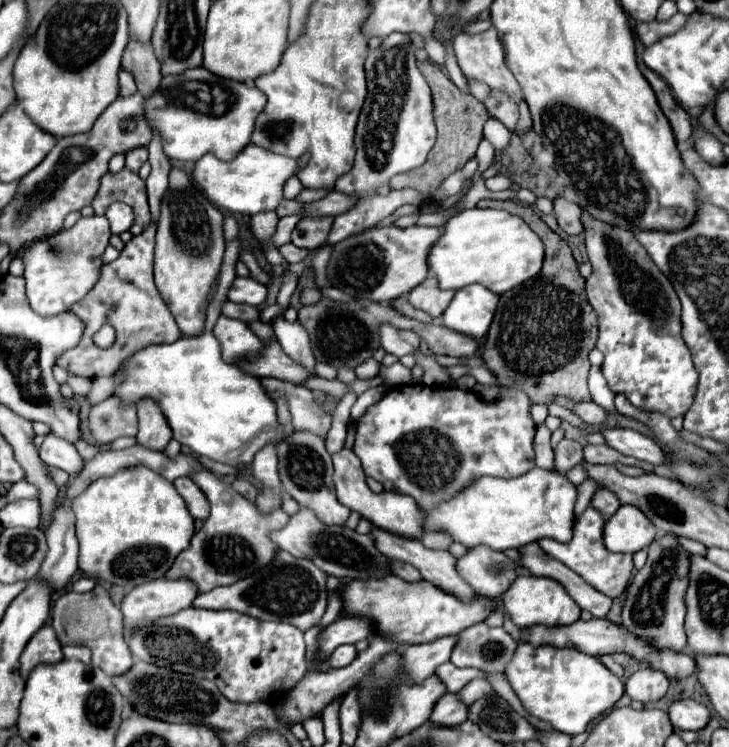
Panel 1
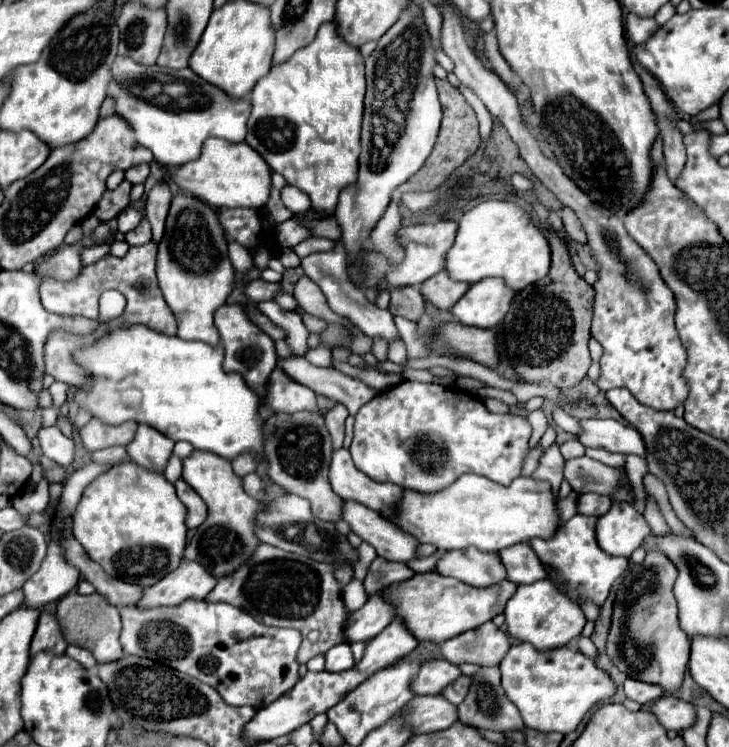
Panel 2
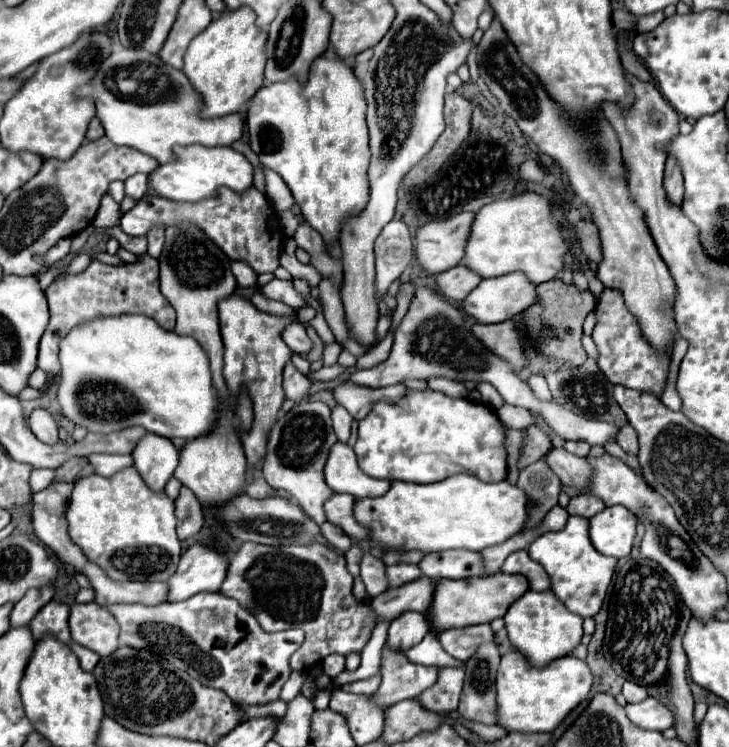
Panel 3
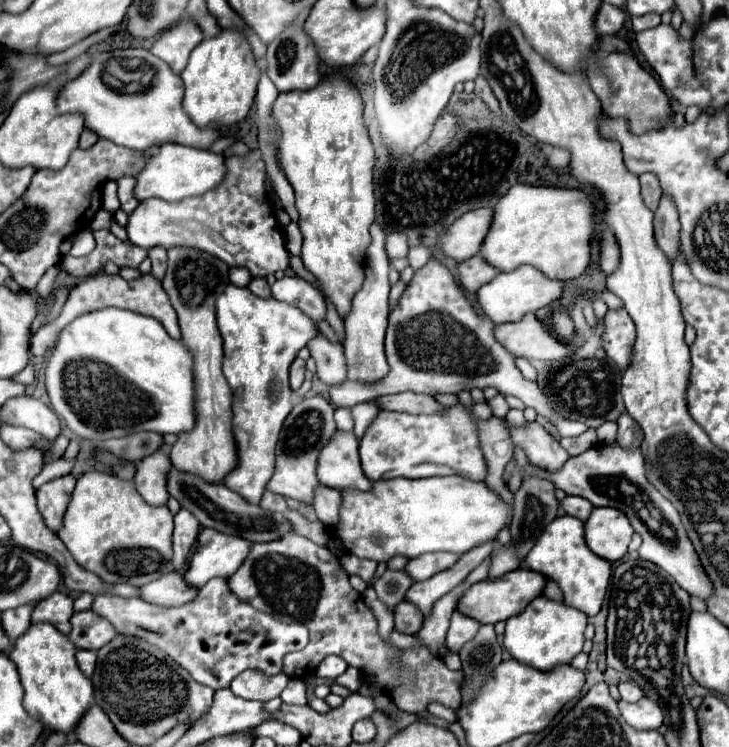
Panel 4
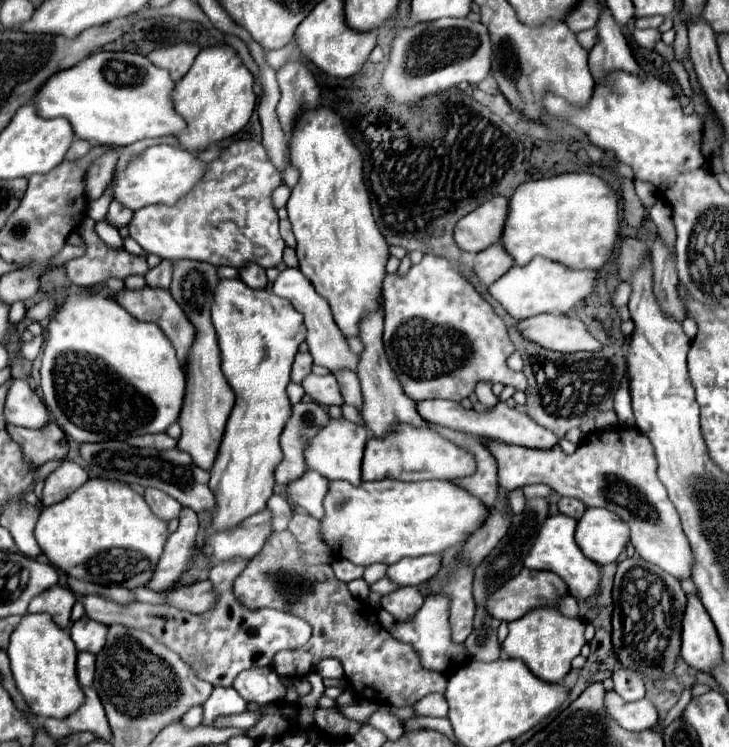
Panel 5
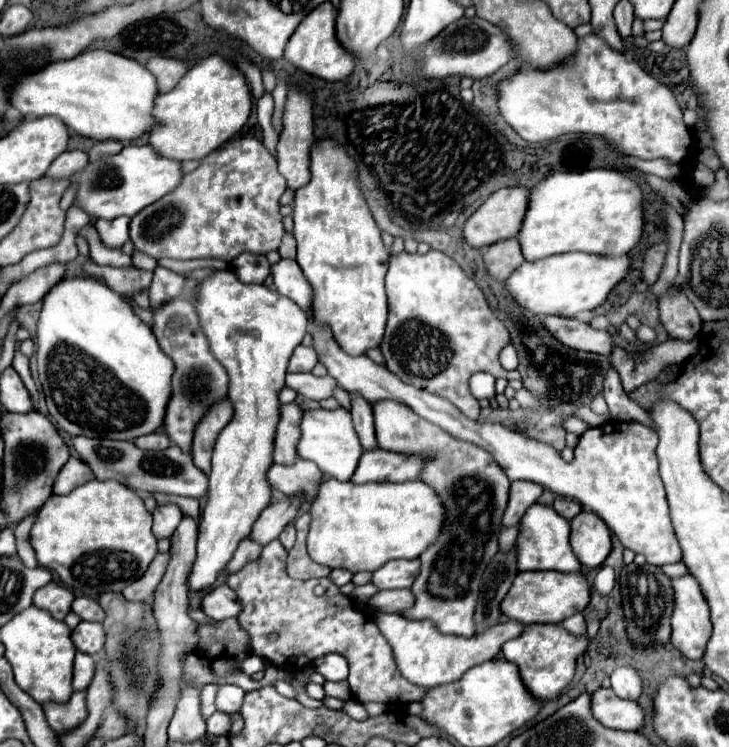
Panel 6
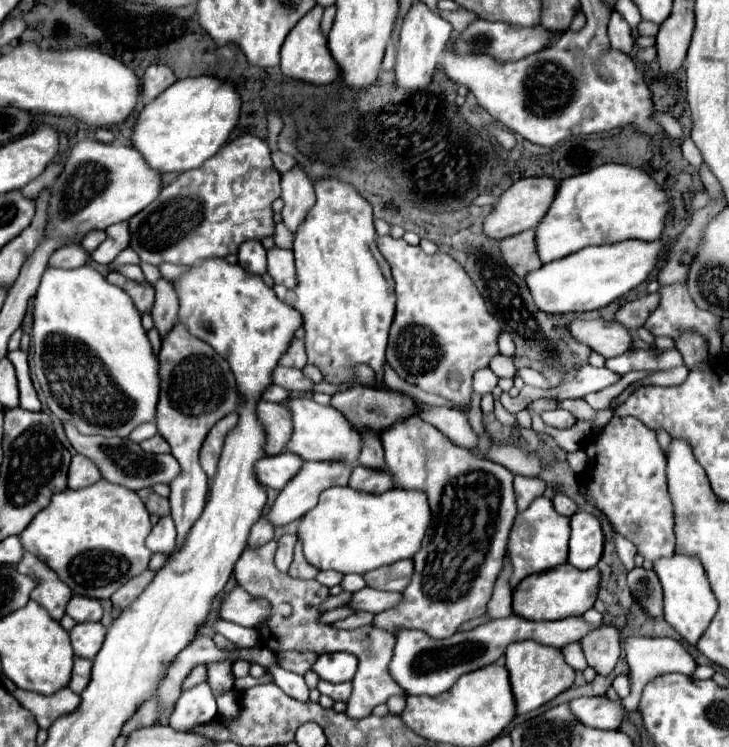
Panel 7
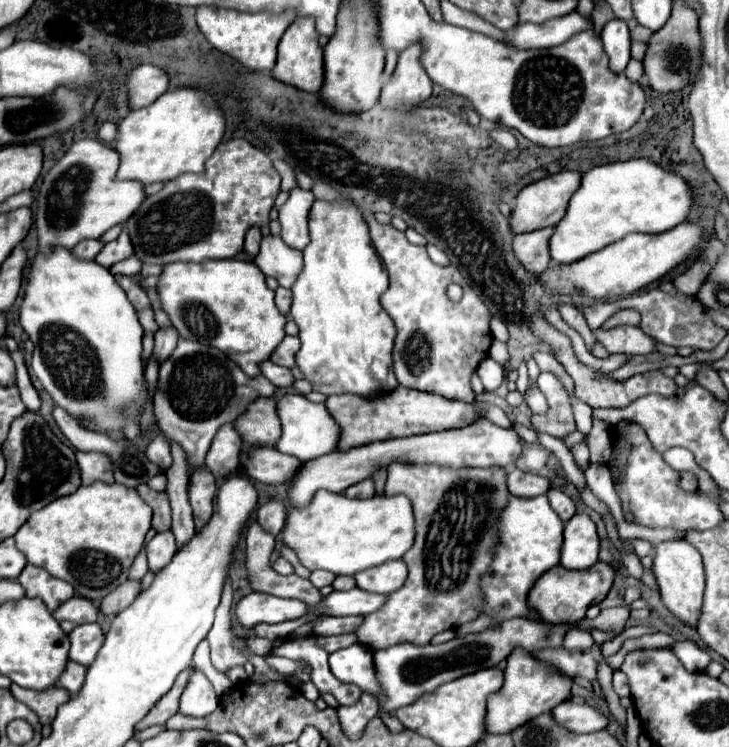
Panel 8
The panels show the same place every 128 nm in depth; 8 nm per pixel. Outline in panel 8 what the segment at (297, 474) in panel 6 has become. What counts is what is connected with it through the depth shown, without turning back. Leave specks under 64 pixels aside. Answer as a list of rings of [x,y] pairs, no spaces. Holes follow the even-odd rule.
[[[272,446],[250,448],[240,458],[242,470],[264,484],[286,484],[300,468],[300,460],[278,452]]]

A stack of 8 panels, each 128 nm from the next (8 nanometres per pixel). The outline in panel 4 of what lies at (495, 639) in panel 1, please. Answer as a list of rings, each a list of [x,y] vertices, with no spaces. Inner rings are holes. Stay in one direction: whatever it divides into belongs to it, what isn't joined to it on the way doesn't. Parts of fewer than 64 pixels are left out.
[[[458,610],[452,614],[450,620],[450,632],[448,632],[448,650],[450,652],[460,652],[462,646],[474,638],[476,630],[480,628],[480,622],[476,622],[470,616],[460,614]]]

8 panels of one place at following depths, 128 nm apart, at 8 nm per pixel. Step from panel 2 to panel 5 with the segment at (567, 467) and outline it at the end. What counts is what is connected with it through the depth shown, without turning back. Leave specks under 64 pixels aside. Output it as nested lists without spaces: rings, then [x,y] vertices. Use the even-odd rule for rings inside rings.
[[[422,400],[418,402],[418,410],[422,418],[428,418],[428,422],[436,422],[440,426],[448,426],[452,430],[460,430],[466,434],[474,436],[488,436],[488,438],[500,438],[502,442],[508,444],[518,444],[518,446],[528,446],[528,448],[552,448],[556,446],[556,436],[550,430],[544,430],[542,426],[536,426],[532,418],[526,414],[508,408],[504,402],[498,402],[498,406],[492,412],[476,412],[476,410],[464,410],[458,402],[452,400]]]

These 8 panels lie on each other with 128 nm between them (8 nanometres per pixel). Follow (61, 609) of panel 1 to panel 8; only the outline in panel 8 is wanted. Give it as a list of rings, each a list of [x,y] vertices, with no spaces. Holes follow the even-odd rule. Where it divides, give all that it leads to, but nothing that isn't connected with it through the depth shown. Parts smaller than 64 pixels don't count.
[[[82,624],[76,626],[70,634],[70,660],[90,666],[90,662],[96,658],[98,650],[104,644],[104,632],[98,624]]]

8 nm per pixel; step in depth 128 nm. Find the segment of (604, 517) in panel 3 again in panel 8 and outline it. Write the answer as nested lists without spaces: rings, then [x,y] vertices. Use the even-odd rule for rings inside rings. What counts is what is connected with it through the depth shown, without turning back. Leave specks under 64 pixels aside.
[[[574,514],[564,524],[560,548],[560,566],[568,570],[584,570],[598,562],[596,524],[588,514]]]

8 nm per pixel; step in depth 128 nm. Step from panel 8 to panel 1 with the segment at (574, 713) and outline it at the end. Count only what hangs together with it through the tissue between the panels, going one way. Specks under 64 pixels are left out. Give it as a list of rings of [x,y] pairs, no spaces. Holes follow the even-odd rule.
[[[682,698],[682,700],[674,700],[668,708],[668,716],[674,728],[680,730],[702,730],[708,720],[710,720],[710,712],[704,704],[690,700],[690,698]]]

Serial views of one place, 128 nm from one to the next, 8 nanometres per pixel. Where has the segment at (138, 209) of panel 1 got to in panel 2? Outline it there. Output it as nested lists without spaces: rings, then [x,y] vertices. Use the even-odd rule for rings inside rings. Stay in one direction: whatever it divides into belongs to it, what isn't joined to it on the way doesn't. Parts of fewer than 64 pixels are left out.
[[[124,180],[116,190],[104,192],[104,198],[98,202],[94,214],[100,220],[112,220],[112,218],[116,218],[130,204],[130,198],[128,198],[130,196],[130,188],[132,188],[132,184]],[[144,218],[144,222],[140,222],[140,226],[132,232],[126,234],[126,242],[130,246],[142,246],[142,244],[148,244],[152,240],[152,234],[150,234],[150,226],[148,226],[148,220]]]

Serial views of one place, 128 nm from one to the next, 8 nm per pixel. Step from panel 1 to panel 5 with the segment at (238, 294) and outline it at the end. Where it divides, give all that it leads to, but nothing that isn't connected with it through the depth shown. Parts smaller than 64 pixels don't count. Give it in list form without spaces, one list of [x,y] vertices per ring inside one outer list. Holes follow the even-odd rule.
[[[286,268],[286,270],[282,270],[280,276],[276,278],[274,286],[272,286],[272,292],[276,296],[286,298],[298,312],[304,314],[304,324],[308,328],[306,342],[308,342],[310,354],[314,358],[314,364],[324,366],[330,372],[336,372],[336,370],[352,370],[352,372],[356,372],[356,366],[358,366],[360,358],[350,350],[346,338],[340,334],[340,328],[336,326],[336,322],[332,318],[328,302],[314,290],[314,286],[308,282],[308,278],[304,278],[304,274],[298,268]]]

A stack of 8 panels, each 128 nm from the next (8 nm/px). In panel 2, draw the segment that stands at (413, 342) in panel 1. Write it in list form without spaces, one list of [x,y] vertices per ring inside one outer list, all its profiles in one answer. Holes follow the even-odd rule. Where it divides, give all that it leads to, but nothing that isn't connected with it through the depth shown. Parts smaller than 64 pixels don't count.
[[[340,240],[336,242],[336,248],[330,250],[330,252],[314,252],[314,254],[302,258],[300,266],[304,268],[306,276],[312,278],[320,286],[320,290],[324,292],[324,296],[328,300],[328,306],[336,314],[346,316],[354,326],[358,326],[370,338],[382,336],[382,338],[386,338],[390,342],[390,340],[394,340],[398,336],[398,330],[396,330],[394,320],[392,320],[392,314],[388,310],[380,310],[378,306],[374,306],[372,302],[368,302],[366,296],[364,296],[364,292],[356,284],[350,282],[348,270],[346,270],[346,250],[344,250],[344,246],[342,246]]]

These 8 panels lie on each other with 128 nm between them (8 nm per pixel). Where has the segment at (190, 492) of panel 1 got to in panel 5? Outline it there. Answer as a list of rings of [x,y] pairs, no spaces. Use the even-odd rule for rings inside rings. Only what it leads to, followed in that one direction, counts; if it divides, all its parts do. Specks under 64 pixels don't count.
[[[182,508],[180,526],[168,538],[152,578],[144,584],[146,588],[160,592],[166,590],[172,582],[176,582],[176,578],[180,578],[184,566],[188,564],[188,554],[192,552],[192,546],[196,542],[196,532],[198,532],[196,512],[192,508]]]

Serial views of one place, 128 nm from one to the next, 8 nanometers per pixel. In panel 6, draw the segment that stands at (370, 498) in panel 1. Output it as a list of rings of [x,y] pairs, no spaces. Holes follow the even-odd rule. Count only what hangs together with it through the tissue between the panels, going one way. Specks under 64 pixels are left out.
[[[346,408],[304,410],[300,432],[302,432],[302,436],[300,436],[298,446],[296,446],[300,458],[316,462],[316,466],[320,466],[324,476],[332,476],[332,478],[342,480],[342,482],[350,480],[350,474],[356,470],[358,460],[360,460],[364,450],[360,446],[360,440],[356,438],[352,418],[350,418],[350,412]]]

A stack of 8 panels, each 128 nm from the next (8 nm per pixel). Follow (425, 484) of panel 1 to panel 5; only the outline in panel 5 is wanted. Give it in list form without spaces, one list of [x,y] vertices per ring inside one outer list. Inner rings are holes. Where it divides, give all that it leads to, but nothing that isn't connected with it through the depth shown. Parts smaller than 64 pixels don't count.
[[[484,380],[478,382],[476,388],[474,388],[474,392],[476,392],[476,396],[478,396],[478,402],[482,402],[486,408],[496,406],[498,398],[492,394],[492,382],[484,382]],[[396,426],[396,434],[388,434],[388,438],[370,438],[366,442],[364,460],[362,460],[362,480],[452,480],[462,474],[472,474],[474,458],[466,450],[456,448],[456,444],[440,438],[434,430],[412,430],[404,426]]]

